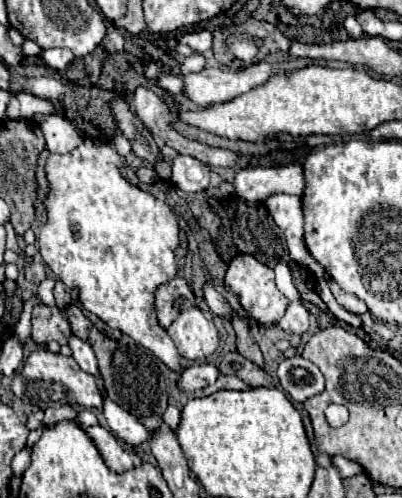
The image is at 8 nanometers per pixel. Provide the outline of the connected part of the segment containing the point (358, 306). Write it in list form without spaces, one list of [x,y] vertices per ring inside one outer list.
[[[329,279],[329,287],[331,287],[331,291],[333,291],[337,303],[339,303],[345,311],[355,313],[355,315],[363,315],[363,313],[367,313],[367,305],[365,305],[359,297],[355,297],[353,293],[343,291],[343,289],[333,281],[333,279]]]

